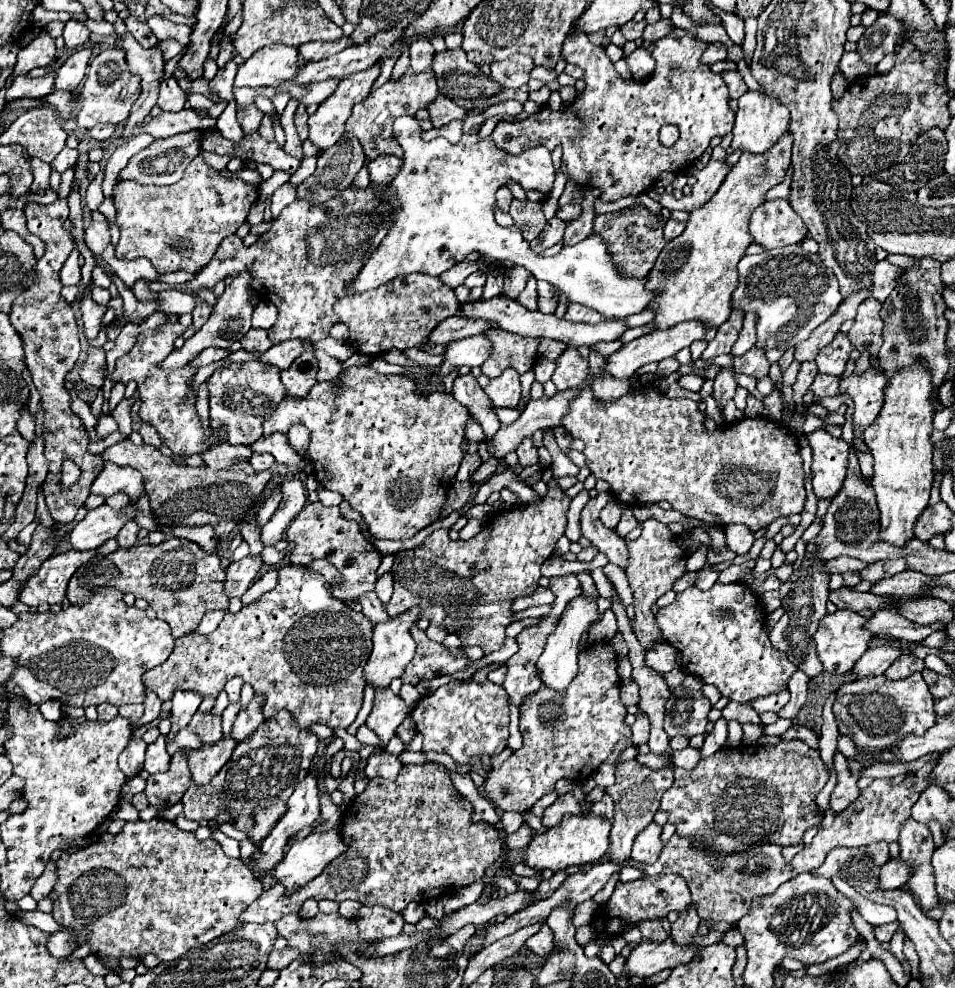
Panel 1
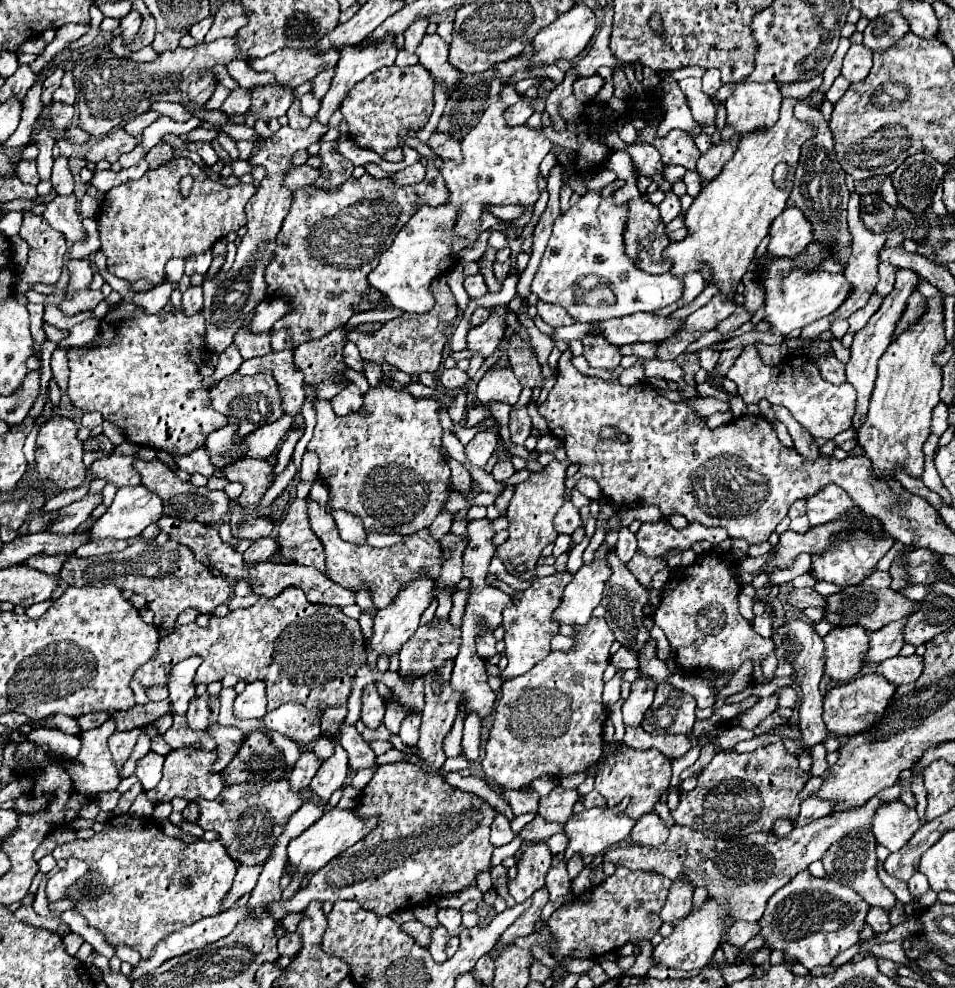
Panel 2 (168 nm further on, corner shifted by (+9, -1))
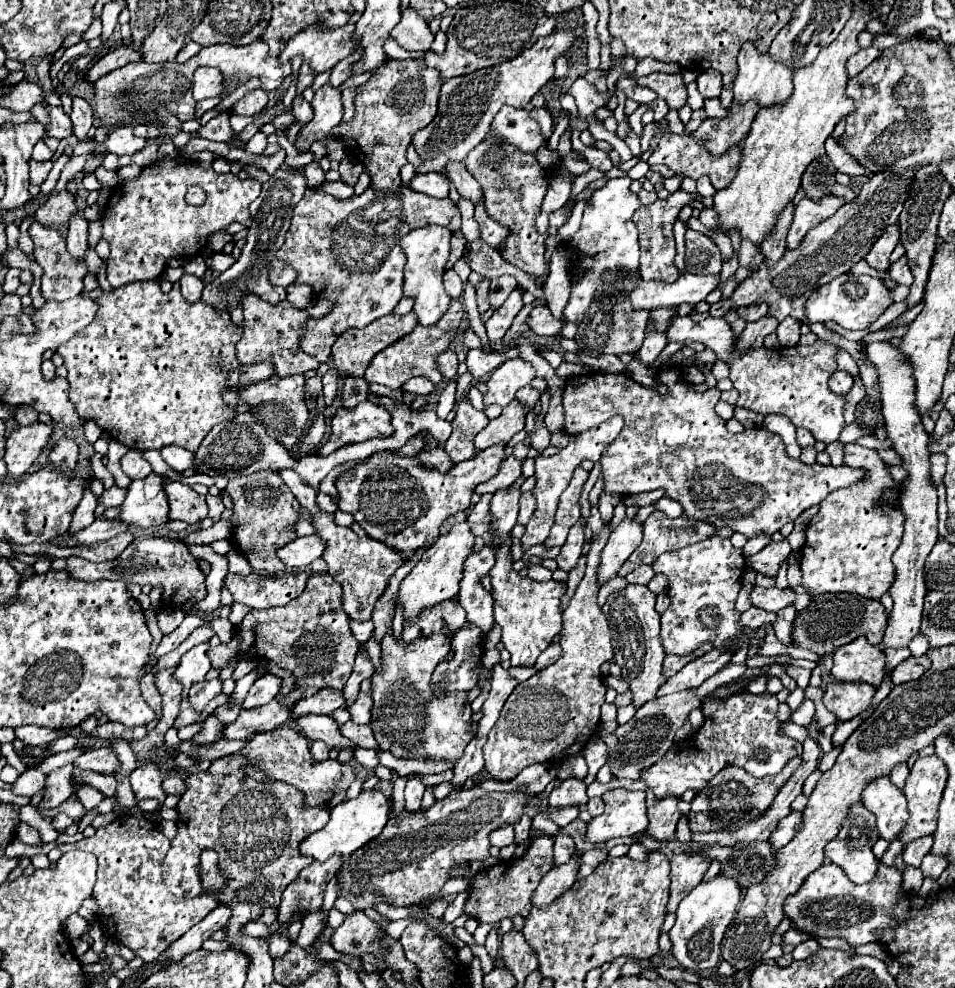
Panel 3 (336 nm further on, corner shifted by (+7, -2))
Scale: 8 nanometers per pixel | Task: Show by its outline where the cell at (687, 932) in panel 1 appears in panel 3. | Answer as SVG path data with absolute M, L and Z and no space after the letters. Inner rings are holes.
M676 853L670 857L670 867L672 867L670 871L672 885L670 885L670 901L666 913L676 913L676 907L686 897L686 893L690 893L702 881L702 875L710 867L710 861L698 855Z

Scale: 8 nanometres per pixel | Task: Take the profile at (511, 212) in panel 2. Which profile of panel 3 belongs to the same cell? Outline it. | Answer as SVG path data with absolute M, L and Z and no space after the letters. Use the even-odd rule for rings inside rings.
M450 161L450 163L446 163L446 169L444 171L446 171L448 179L454 183L456 191L462 197L470 199L474 205L484 199L484 193L482 193L480 183L472 177L472 173L466 169L466 165L462 161Z

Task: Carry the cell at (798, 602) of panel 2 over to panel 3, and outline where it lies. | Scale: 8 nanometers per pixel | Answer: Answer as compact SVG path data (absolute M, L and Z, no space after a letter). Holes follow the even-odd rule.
M754 587L754 591L750 593L750 601L754 607L778 613L780 609L794 605L796 591L794 589L778 589L778 587L770 587L770 589Z

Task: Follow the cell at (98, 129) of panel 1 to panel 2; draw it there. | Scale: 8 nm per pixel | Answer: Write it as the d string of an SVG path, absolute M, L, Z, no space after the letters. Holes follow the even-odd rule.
M72 126L72 128L68 128L64 136L66 136L72 144L84 144L84 142L88 142L88 140L90 140L90 136L88 136L82 128L78 128L78 126L76 126L76 128L74 128L74 126Z

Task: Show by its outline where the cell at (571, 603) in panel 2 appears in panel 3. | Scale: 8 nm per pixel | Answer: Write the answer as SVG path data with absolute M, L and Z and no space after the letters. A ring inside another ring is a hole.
M624 519L612 533L602 549L600 565L596 571L596 583L602 587L610 579L618 577L618 571L622 563L628 559L628 555L640 545L642 541L642 525L634 519Z

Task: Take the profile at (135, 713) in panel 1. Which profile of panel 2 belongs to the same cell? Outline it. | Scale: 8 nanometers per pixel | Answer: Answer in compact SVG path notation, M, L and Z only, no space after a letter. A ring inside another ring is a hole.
M168 698L162 702L148 702L144 706L134 706L124 712L114 712L112 718L116 722L116 730L124 732L124 730L134 730L134 728L146 726L164 714L172 714Z

